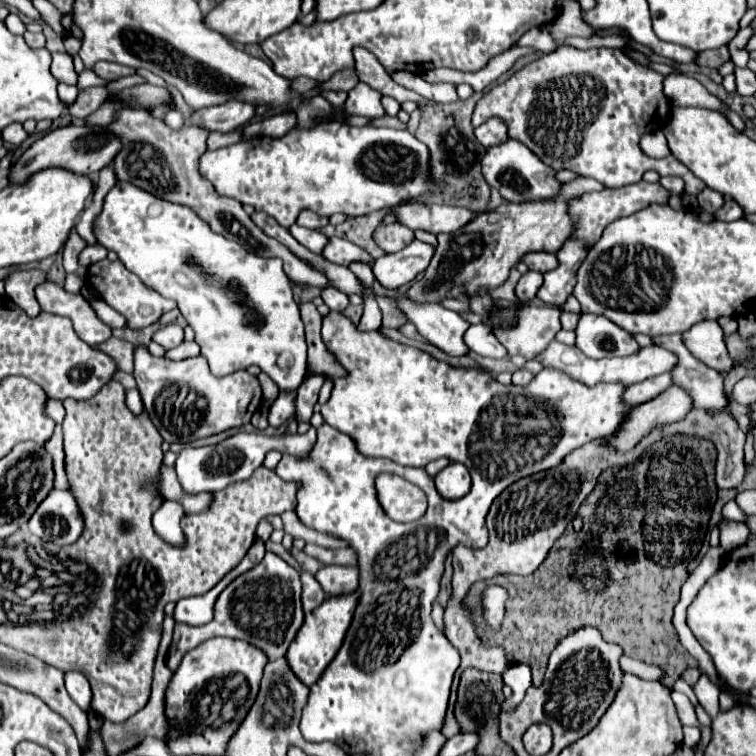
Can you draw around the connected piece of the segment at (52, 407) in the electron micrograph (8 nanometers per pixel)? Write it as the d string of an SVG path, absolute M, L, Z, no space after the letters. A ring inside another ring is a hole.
M48 398L47 400L47 415L55 421L55 423L62 423L66 411L61 401Z

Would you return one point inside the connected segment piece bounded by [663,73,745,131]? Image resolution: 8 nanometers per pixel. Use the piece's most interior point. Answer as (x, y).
(682, 90)

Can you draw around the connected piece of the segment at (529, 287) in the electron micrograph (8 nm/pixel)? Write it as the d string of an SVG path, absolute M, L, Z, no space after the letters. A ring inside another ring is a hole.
M527 271L527 273L519 279L517 289L515 289L517 295L519 295L519 301L525 303L525 301L533 299L535 293L537 293L537 289L541 287L541 283L543 283L543 275L541 275L539 271Z

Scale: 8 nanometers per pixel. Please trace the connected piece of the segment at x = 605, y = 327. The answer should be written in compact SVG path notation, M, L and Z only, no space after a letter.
M581 313L577 323L577 347L591 359L627 357L639 351L635 337L603 315Z

